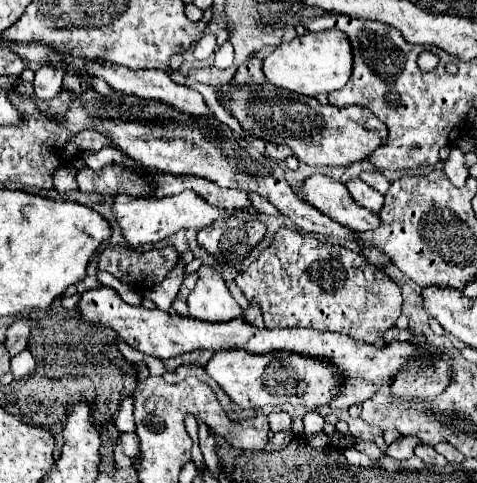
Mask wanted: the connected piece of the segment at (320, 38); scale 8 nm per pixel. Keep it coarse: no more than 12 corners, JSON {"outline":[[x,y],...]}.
{"outline":[[310,32],[264,60],[270,84],[316,96],[342,88],[352,48]]}

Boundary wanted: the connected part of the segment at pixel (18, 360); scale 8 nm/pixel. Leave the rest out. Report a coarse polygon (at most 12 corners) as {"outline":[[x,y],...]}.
{"outline":[[28,350],[12,358],[14,378],[30,374],[34,356]]}

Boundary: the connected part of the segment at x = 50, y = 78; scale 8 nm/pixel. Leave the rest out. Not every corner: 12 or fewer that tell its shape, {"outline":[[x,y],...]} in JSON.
{"outline":[[40,66],[34,76],[38,100],[52,100],[62,90],[58,68]]}

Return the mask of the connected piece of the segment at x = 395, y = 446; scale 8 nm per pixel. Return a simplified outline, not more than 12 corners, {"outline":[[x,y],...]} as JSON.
{"outline":[[414,436],[398,438],[388,446],[396,460],[408,460],[420,440]]}

